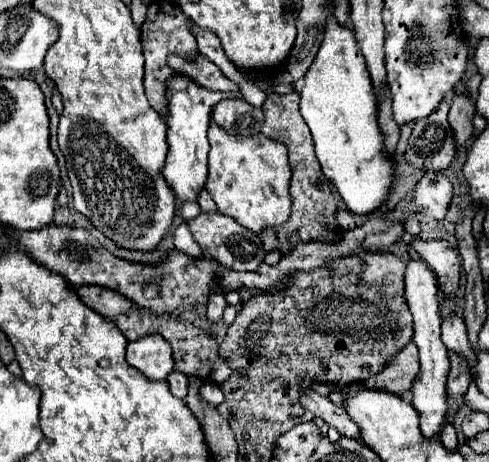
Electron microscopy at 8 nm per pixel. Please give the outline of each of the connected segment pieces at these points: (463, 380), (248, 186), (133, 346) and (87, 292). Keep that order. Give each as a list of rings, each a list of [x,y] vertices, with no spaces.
[[[450,354],[452,368],[448,374],[448,422],[454,424],[454,414],[462,406],[462,394],[466,394],[466,388],[470,386],[472,378],[468,374],[468,368],[464,362],[460,362],[458,354]]]
[[[214,122],[208,130],[208,180],[206,190],[218,206],[220,214],[234,218],[244,228],[260,234],[264,228],[278,226],[290,218],[290,164],[286,144],[268,140],[263,134],[230,136]]]
[[[158,334],[142,336],[134,342],[128,342],[126,360],[150,380],[166,380],[174,368],[172,348]]]
[[[70,284],[70,288],[78,294],[78,298],[88,308],[96,310],[98,314],[102,314],[108,320],[114,320],[114,316],[134,308],[134,304],[130,300],[126,300],[122,294],[118,294],[110,288],[98,288],[98,286],[90,286],[90,284],[82,284],[82,286]]]

